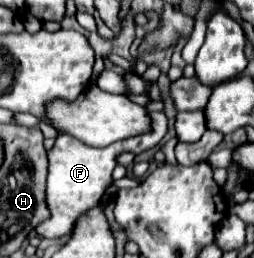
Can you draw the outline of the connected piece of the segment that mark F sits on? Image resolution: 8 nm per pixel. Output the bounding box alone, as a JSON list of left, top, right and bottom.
[36,113,168,239]

